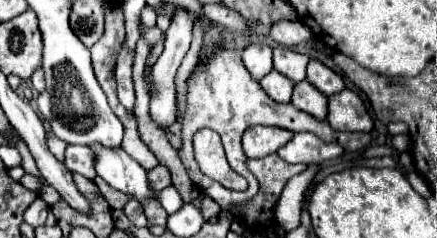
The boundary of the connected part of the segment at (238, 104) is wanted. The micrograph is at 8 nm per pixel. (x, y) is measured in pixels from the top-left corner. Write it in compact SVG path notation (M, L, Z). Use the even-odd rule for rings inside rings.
M218 50L214 52L206 62L200 62L192 74L186 80L186 104L184 108L178 106L176 100L176 122L180 122L182 126L182 148L178 150L178 156L190 176L190 180L194 182L194 186L204 192L206 196L210 196L212 200L216 200L222 210L228 210L234 216L234 208L240 208L242 204L250 202L254 198L254 194L258 194L260 184L256 180L256 176L248 170L246 160L248 156L242 150L242 134L246 128L256 126L256 124L270 124L270 126L282 126L293 133L312 132L316 134L320 140L324 142L336 142L340 146L344 146L346 152L360 152L370 144L370 134L364 132L334 132L330 128L330 124L326 124L326 120L314 120L312 116L308 116L306 112L296 110L292 104L278 104L274 100L270 100L270 96L266 96L266 92L262 92L262 86L250 78L246 66L242 64L242 58L236 50ZM200 128L212 128L220 134L222 144L226 148L226 158L228 164L232 166L234 172L246 176L248 180L248 190L246 192L234 192L224 188L220 182L204 176L194 160L192 154L192 136L200 130Z

